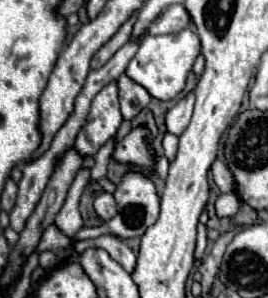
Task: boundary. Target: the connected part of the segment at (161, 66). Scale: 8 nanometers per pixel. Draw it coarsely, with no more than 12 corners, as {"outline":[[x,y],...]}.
{"outline":[[193,29],[147,35],[127,75],[159,101],[187,83],[201,41]]}

